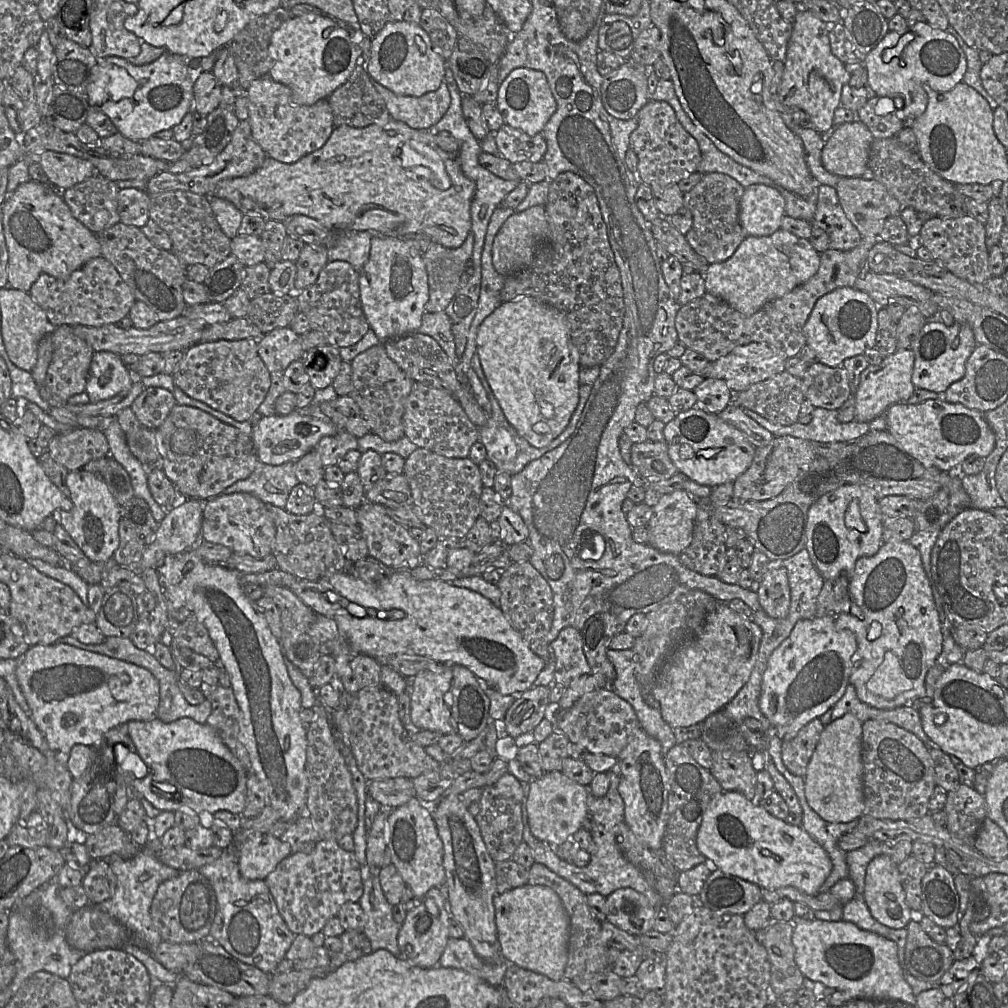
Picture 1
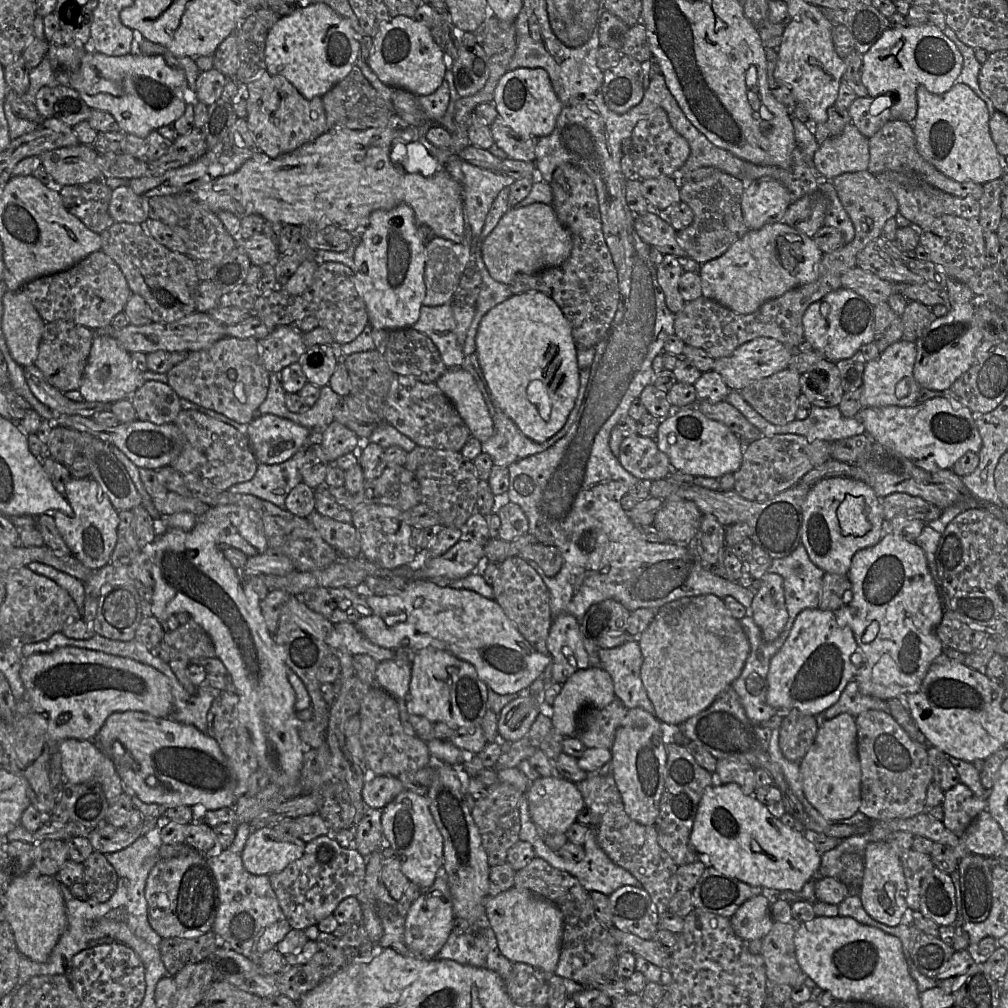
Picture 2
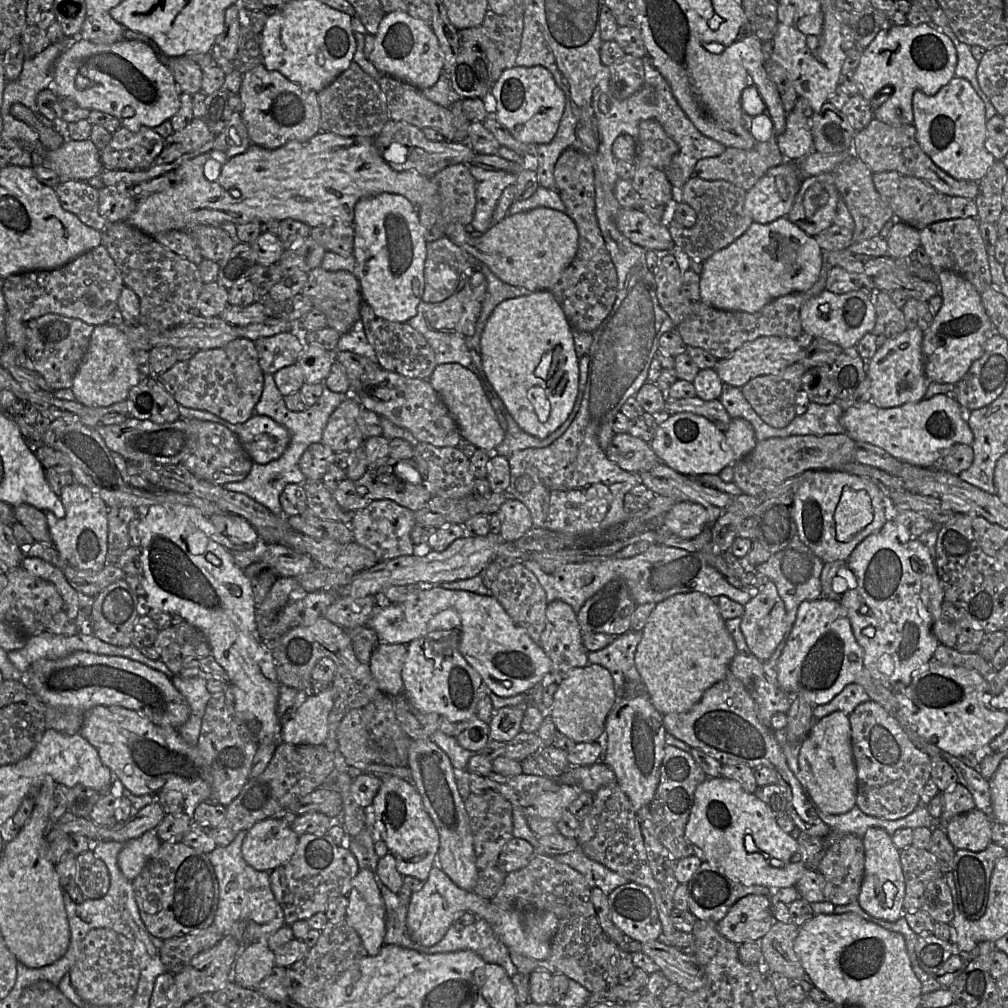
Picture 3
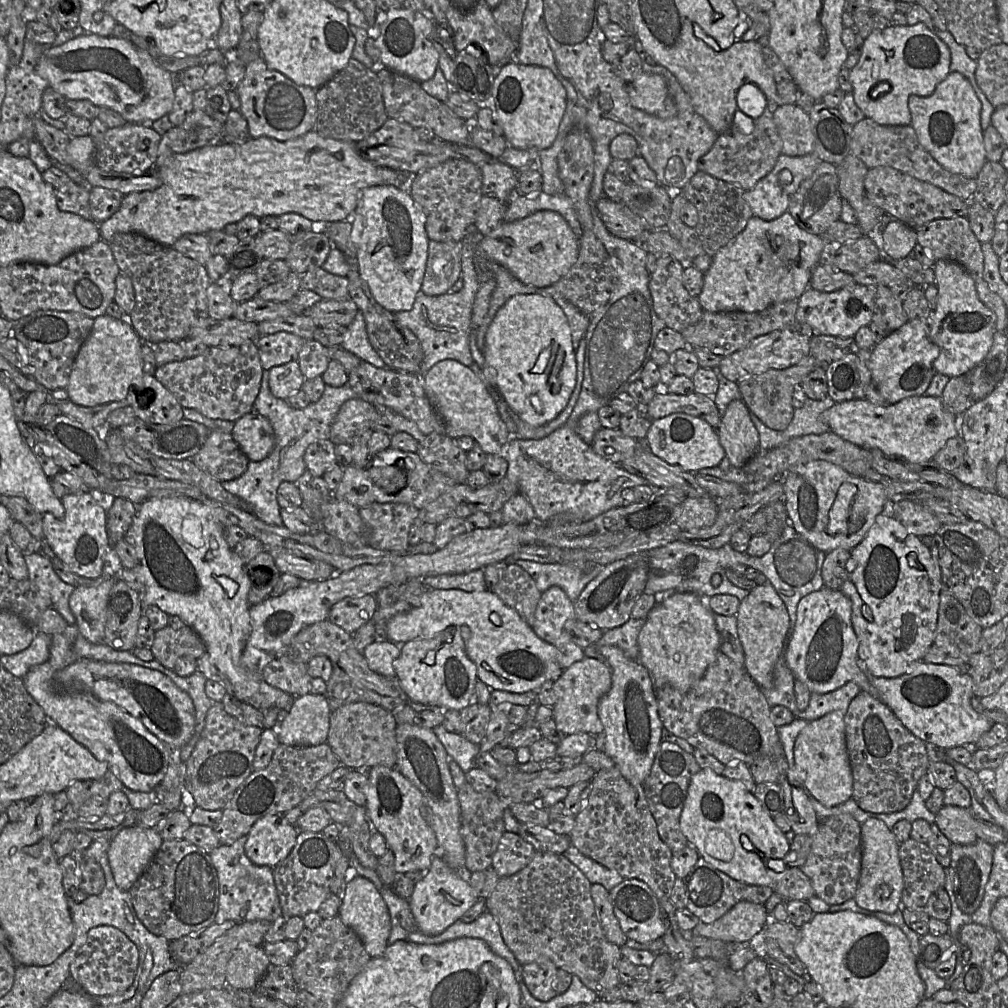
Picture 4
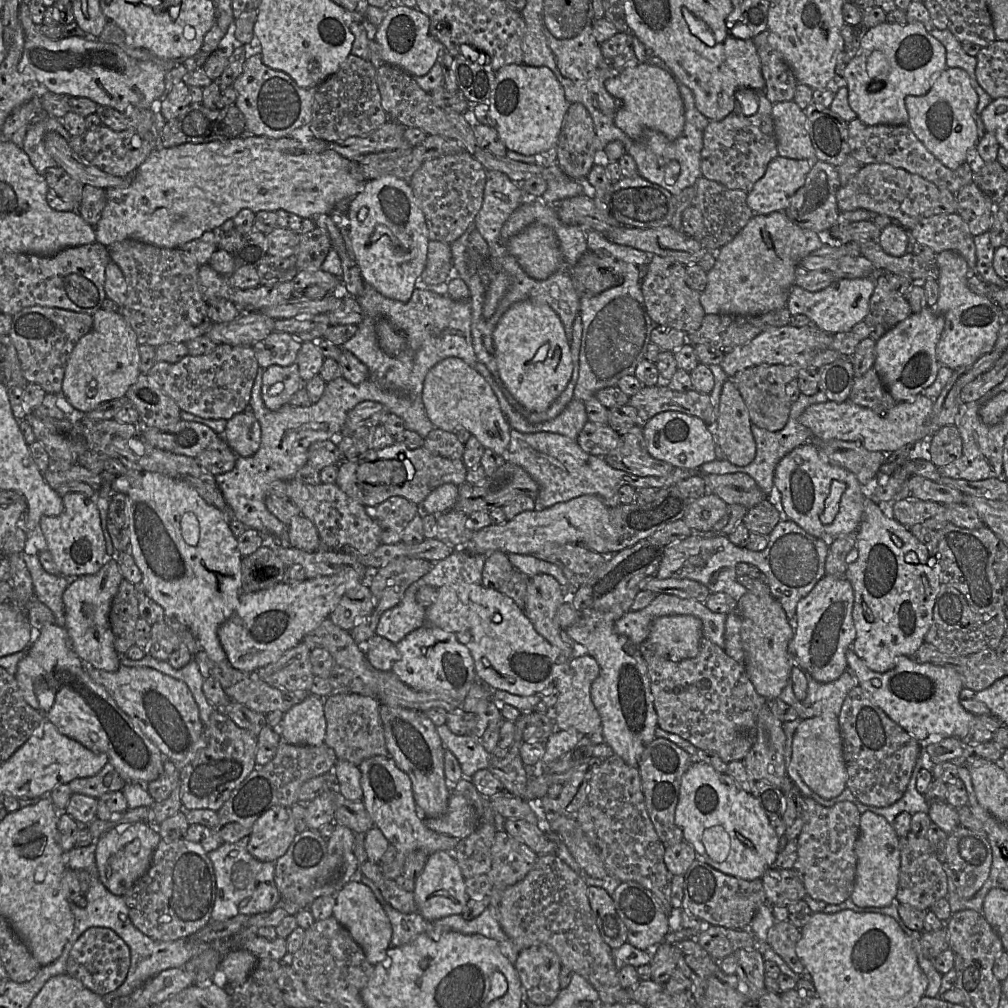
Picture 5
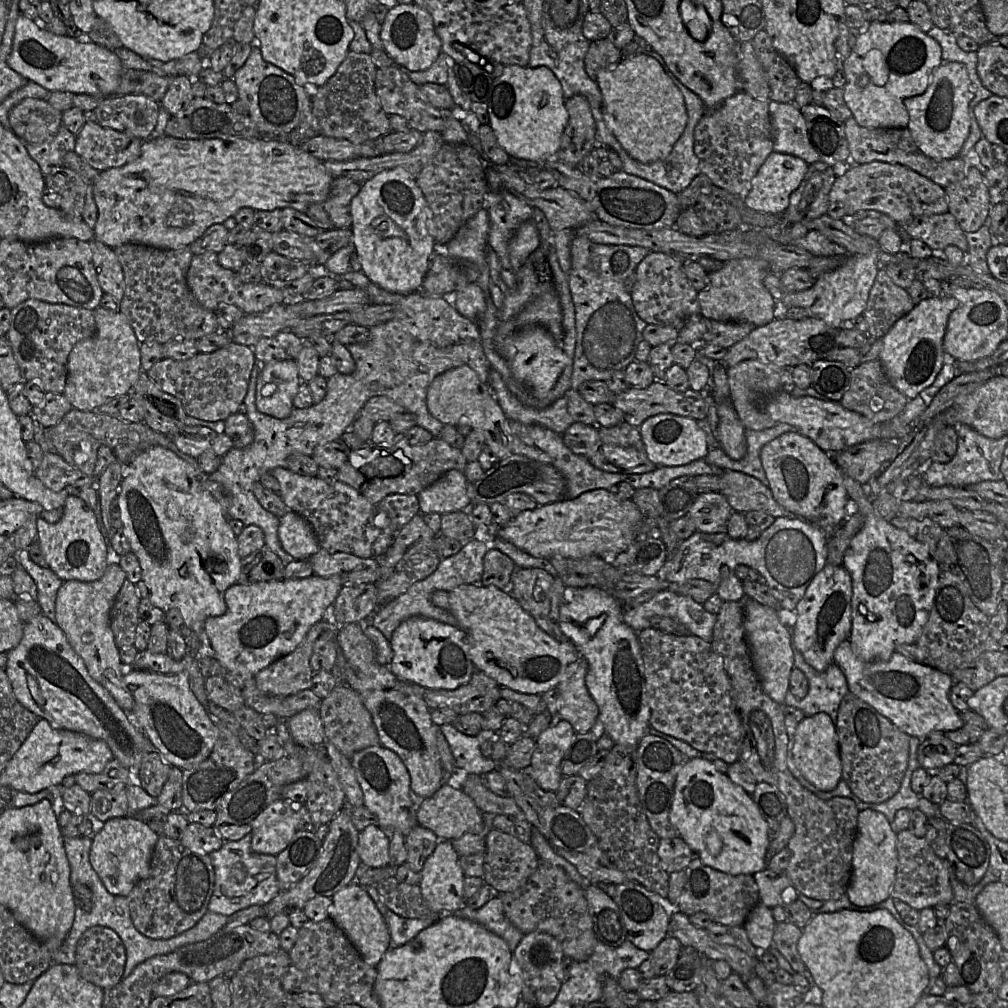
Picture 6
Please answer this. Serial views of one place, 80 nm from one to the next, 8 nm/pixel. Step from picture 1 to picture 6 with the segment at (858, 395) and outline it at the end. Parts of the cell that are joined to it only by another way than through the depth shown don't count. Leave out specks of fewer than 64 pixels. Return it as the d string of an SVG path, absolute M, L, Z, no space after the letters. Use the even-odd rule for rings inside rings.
M928 297L901 317L882 337L879 361L891 384L908 400L931 386L947 361L943 348L949 315L958 307L954 297Z

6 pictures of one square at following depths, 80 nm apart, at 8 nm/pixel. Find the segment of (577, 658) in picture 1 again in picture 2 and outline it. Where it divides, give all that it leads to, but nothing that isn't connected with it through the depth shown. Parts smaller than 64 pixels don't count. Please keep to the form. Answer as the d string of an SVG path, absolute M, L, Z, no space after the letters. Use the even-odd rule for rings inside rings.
M561 614L552 621L546 645L552 659L552 679L556 683L563 684L576 671L591 666L579 621L570 614Z

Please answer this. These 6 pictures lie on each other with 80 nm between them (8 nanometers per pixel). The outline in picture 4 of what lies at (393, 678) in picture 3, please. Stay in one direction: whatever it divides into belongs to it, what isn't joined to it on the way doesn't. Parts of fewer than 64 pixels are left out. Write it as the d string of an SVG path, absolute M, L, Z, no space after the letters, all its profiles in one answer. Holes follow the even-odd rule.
M375 640L363 654L371 670L386 677L396 677L394 661L401 655L401 645L391 640Z

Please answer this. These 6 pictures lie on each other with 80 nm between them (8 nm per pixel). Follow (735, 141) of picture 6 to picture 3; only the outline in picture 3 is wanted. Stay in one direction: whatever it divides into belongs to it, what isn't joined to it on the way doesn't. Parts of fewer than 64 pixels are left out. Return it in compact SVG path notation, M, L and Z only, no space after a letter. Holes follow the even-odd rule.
M772 125L772 135L769 137L768 140L766 141L757 141L756 144L754 145L753 148L751 149L739 149L739 148L733 148L733 147L726 147L726 149L724 150L724 152L719 155L719 156L716 156L716 157L710 157L710 158L704 158L704 159L701 159L699 160L695 167L694 167L694 173L692 176L696 176L696 177L699 177L699 178L702 178L704 180L726 180L728 182L731 182L733 184L735 184L736 186L744 189L745 191L748 191L750 188L752 188L756 182L770 169L770 168L773 168L775 166L778 166L780 165L782 162L784 162L786 159L784 158L784 156L782 155L782 153L780 152L779 150L779 147L778 147L778 144L777 144L777 136L775 136L775 134L773 134L773 125Z

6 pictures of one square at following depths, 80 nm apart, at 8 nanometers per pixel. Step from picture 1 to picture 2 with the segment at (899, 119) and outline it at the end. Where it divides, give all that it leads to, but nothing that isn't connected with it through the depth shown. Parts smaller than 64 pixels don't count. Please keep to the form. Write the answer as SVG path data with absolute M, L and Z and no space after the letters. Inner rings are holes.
M858 97L848 108L852 124L866 138L871 138L884 124L892 120L890 109L886 109L877 115L872 115L870 107L875 101L872 97Z

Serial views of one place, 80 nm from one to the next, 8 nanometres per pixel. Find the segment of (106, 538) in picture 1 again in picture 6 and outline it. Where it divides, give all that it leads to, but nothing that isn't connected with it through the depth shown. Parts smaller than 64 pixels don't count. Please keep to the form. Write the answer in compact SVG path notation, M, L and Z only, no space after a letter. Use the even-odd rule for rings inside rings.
M68 495L63 506L61 518L56 523L49 523L41 517L36 520L36 541L50 568L63 581L78 580L89 582L99 579L108 566L108 550L104 537L97 525L95 512L81 498Z

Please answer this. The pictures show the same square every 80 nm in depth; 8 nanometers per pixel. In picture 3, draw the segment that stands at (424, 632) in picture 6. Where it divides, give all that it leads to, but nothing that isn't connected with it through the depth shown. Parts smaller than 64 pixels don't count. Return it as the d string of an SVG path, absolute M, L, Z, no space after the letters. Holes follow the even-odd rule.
M459 629L432 632L407 644L407 656L402 668L404 693L413 705L424 713L437 713L451 722L459 723L477 715L482 696L479 673L459 651Z

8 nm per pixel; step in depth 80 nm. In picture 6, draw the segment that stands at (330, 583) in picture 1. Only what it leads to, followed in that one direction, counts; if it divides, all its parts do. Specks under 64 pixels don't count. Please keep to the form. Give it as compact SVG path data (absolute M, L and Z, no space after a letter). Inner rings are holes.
M481 583L460 585L448 592L448 600L448 610L456 618L458 627L467 635L468 655L476 670L495 680L501 687L541 695L557 687L564 679L566 668L580 657L570 640L559 642L549 636L514 597L496 586L483 586Z

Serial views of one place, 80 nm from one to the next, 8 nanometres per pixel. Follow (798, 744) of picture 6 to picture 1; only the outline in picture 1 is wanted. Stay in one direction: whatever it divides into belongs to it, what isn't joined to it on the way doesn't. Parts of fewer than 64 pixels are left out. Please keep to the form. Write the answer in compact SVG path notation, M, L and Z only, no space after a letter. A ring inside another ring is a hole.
M846 713L827 724L807 766L805 796L809 806L825 821L850 822L864 810L862 722Z

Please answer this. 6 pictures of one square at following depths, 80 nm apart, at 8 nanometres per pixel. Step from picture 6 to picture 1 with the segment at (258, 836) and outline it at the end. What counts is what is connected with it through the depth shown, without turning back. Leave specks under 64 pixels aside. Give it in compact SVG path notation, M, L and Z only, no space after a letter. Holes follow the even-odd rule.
M269 833L248 839L239 850L239 872L247 880L265 880L276 866L292 854L289 844Z

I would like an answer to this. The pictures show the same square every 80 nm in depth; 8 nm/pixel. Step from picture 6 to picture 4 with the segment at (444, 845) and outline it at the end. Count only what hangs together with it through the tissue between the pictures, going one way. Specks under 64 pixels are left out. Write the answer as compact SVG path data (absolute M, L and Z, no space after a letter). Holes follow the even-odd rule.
M436 855L426 875L415 884L409 905L419 930L428 936L436 936L459 920L478 900L467 875L452 869L440 855Z

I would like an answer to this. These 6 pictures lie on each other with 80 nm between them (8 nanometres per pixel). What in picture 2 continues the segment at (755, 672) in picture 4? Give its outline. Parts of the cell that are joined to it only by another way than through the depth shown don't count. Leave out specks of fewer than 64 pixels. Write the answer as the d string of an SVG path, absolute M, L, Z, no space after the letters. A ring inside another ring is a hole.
M767 572L761 580L761 587L752 600L748 614L760 628L762 638L770 642L783 631L788 620L788 611L783 578L779 574Z

